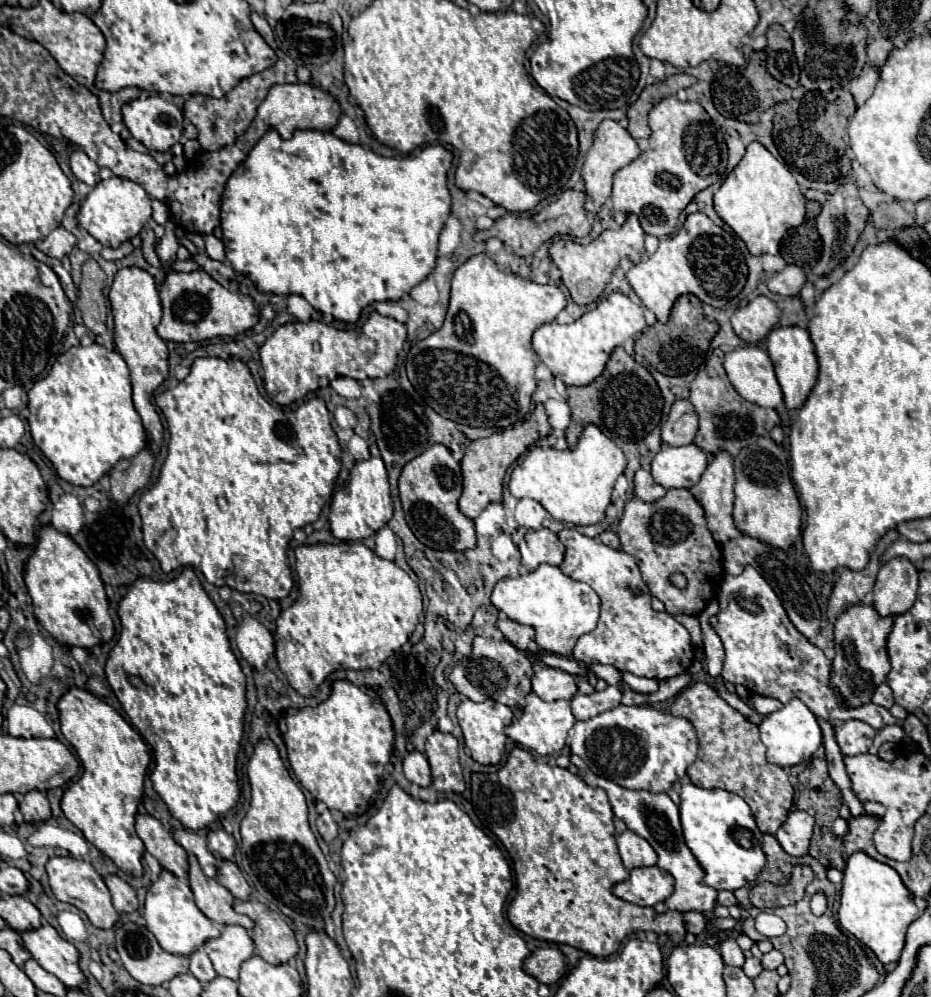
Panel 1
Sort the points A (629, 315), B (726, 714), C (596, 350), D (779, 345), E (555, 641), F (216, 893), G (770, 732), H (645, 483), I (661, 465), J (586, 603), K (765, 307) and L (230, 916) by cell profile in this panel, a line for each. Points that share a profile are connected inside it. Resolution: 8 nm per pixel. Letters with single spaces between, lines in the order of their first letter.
A C
B
D
E J
F L
G
H
I
K

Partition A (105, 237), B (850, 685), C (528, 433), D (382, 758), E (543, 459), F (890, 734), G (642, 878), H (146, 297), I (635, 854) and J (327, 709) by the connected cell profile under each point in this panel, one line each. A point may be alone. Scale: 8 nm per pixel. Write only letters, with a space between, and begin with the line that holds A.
A
B
C
D J
E
F
G
H
I

